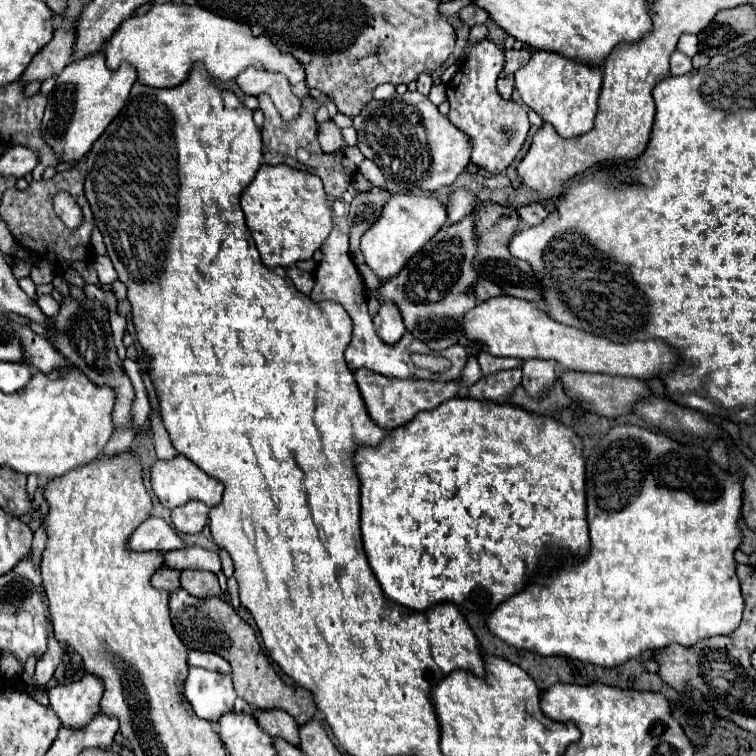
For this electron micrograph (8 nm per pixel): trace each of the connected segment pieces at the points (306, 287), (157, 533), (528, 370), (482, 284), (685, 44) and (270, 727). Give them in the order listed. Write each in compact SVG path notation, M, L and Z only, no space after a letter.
M291 266L291 268L287 270L287 274L289 274L289 278L293 280L293 284L297 286L297 290L303 292L305 296L309 296L309 292L311 292L311 288L313 288L313 274L311 274L311 272L303 272L303 270L299 270L297 266Z
M149 516L131 536L131 550L179 550L183 548L183 538L161 518Z
M525 360L523 362L523 388L529 396L539 398L545 386L553 386L555 382L555 368L557 364L553 360Z
M479 280L479 282L475 284L475 296L477 296L479 302L489 300L489 298L493 298L493 296L501 296L501 294L503 294L503 290L501 290L497 284L493 284L491 280Z
M683 34L683 36L679 38L677 50L681 50L681 52L687 54L687 56L695 56L695 54L697 54L697 36L695 36L695 34Z
M257 710L253 712L259 726L269 732L273 738L285 738L287 742L299 746L299 724L295 722L295 718L283 710Z

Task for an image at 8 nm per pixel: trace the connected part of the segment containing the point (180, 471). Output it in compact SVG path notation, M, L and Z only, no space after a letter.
M179 454L173 460L157 460L155 466L151 468L151 484L153 484L153 490L155 490L157 498L161 500L161 504L167 506L169 510L173 510L189 500L201 500L207 506L217 506L223 498L223 484L217 478L207 476L197 464L193 464L183 454Z

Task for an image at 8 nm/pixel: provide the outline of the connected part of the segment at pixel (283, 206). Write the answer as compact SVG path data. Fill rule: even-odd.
M263 164L253 182L245 188L241 196L241 208L261 260L267 268L287 268L299 260L311 258L333 228L333 210L323 190L321 178L295 170L287 164Z

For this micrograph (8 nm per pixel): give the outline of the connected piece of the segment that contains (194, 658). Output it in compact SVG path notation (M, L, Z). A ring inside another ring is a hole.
M191 650L189 656L187 656L187 664L199 666L199 668L205 668L205 670L215 670L215 672L221 672L221 674L231 674L229 662L225 662L219 654L213 654L213 652Z

